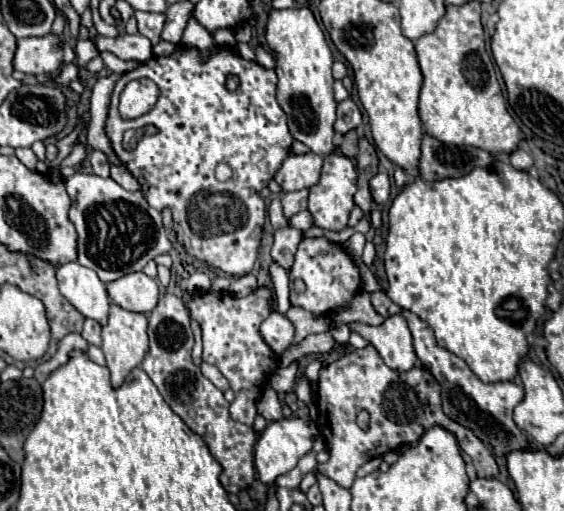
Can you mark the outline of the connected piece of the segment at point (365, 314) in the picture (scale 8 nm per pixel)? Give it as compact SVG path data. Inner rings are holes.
M360 290L354 294L352 302L348 308L338 308L332 312L332 320L334 322L366 322L366 324L382 324L384 318L374 310L372 302L370 302L370 294L366 290Z

